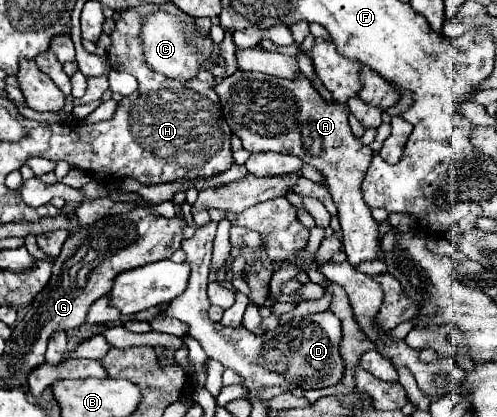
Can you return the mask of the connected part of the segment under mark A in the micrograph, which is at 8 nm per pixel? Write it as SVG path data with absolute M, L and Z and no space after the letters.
M235 71L231 77L225 77L217 83L215 91L219 93L221 99L221 109L223 115L233 129L243 141L243 147L251 153L261 153L261 151L277 151L277 153L289 153L299 157L303 163L319 169L323 177L327 179L329 191L333 195L333 201L337 205L337 217L341 223L343 231L343 251L347 253L347 261L355 267L361 261L367 259L377 259L377 223L371 217L371 209L363 201L361 195L361 181L365 177L365 171L371 163L373 151L351 133L351 127L347 123L349 119L349 107L339 105L339 103L327 103L317 89L311 85L311 81L299 73L295 79L279 79L279 77L269 77L263 73L249 73L249 71Z

